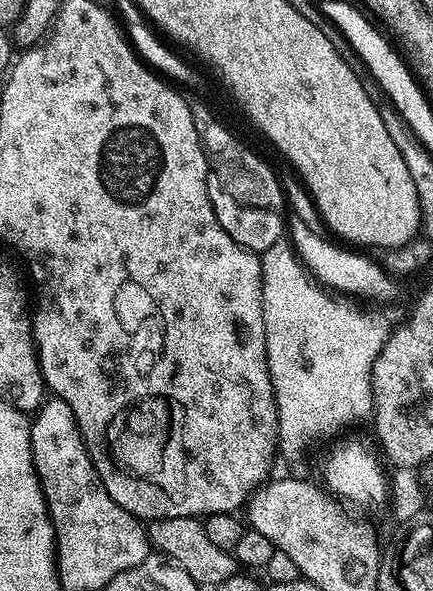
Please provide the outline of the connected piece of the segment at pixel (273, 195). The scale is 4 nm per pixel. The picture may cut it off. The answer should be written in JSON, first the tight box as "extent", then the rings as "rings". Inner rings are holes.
{"extent":[186,95,285,209],"rings":[[[188,95],[186,100],[212,175],[219,178],[227,192],[242,203],[249,204],[256,201],[253,199],[259,198],[257,202],[260,207],[280,209],[285,202],[284,187],[272,168],[257,153],[243,144],[221,121],[217,120],[201,97]]]}

